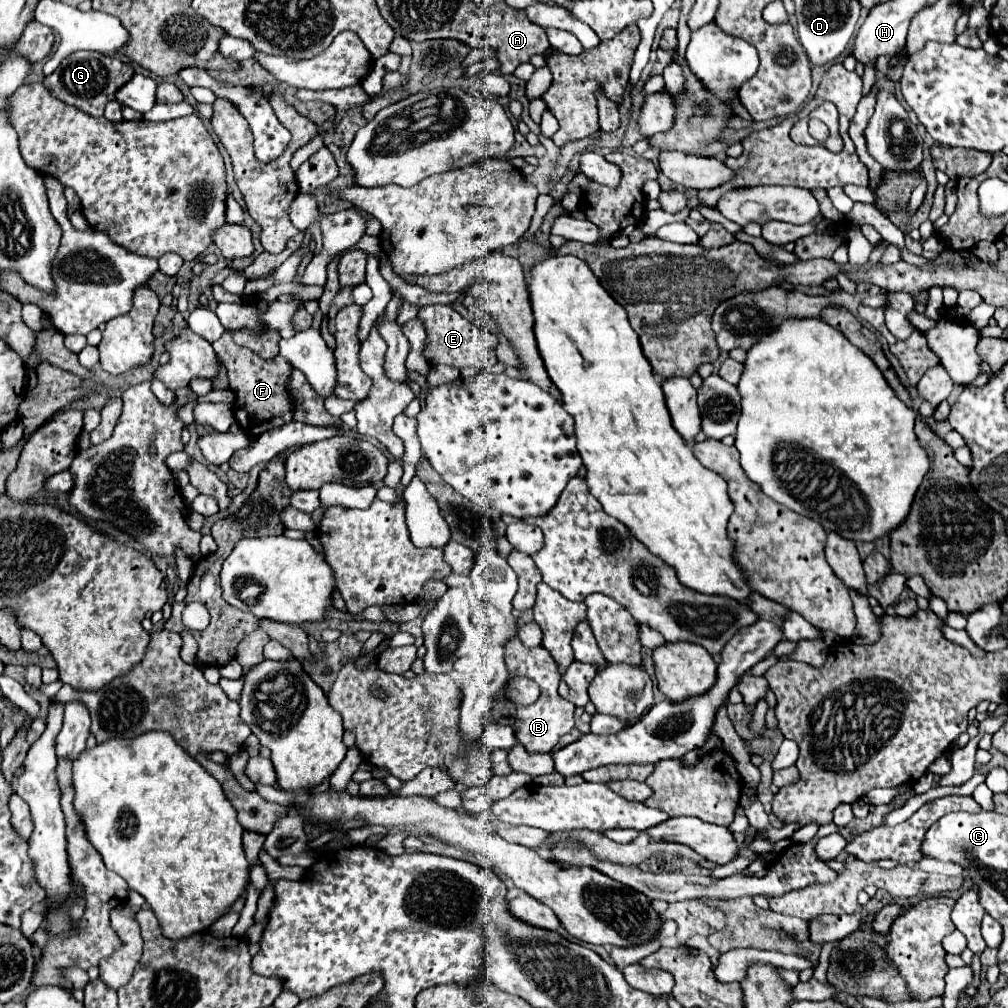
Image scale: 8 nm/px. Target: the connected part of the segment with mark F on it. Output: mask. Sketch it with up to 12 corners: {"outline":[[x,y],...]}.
{"outline":[[223,333],[213,347],[235,419],[257,437],[293,421],[293,369]]}

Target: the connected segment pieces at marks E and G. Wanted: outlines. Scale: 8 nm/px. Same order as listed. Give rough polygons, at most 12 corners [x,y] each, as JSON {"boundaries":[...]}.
{"boundaries":[[[451,305],[417,315],[423,355],[457,369],[497,363],[497,337]],[[75,51],[43,85],[59,101],[101,117],[133,67]]]}

